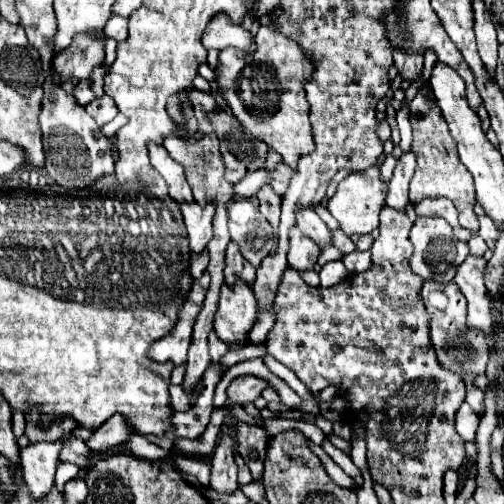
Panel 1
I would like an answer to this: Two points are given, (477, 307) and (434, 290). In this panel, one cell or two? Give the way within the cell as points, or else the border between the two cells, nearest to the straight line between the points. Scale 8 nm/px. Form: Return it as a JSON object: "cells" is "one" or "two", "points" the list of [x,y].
{"cells":"two","points":[[454,280],[459,290],[466,297],[466,327],[468,328],[468,333],[476,330],[482,332],[487,338]]}

